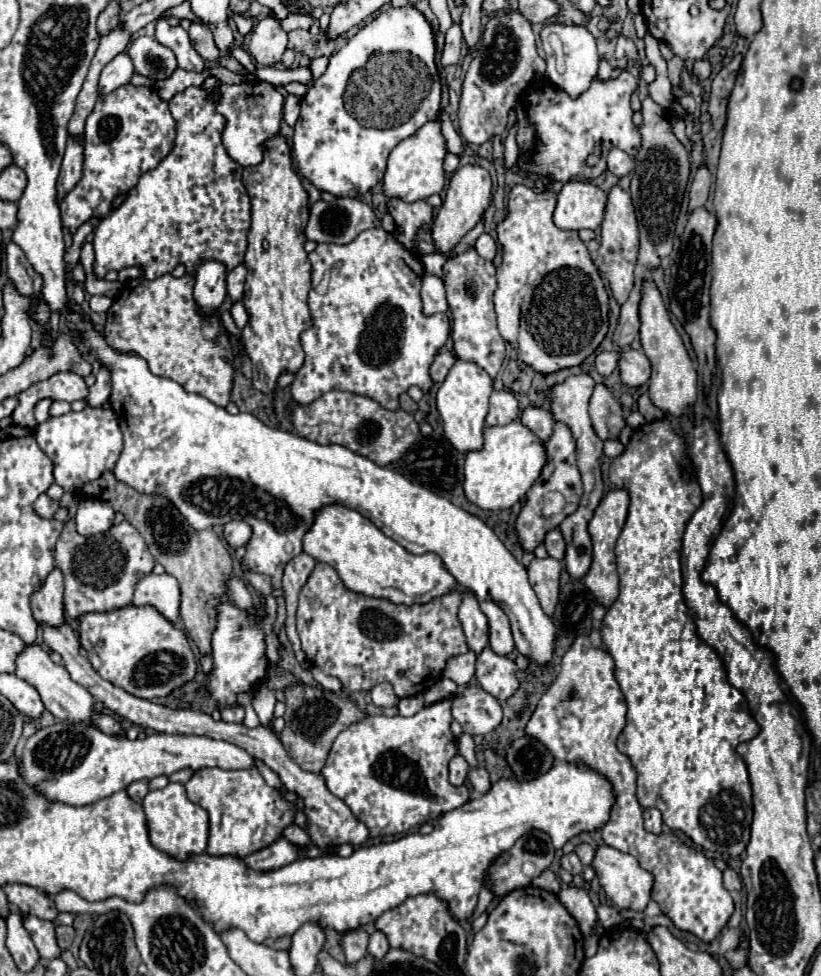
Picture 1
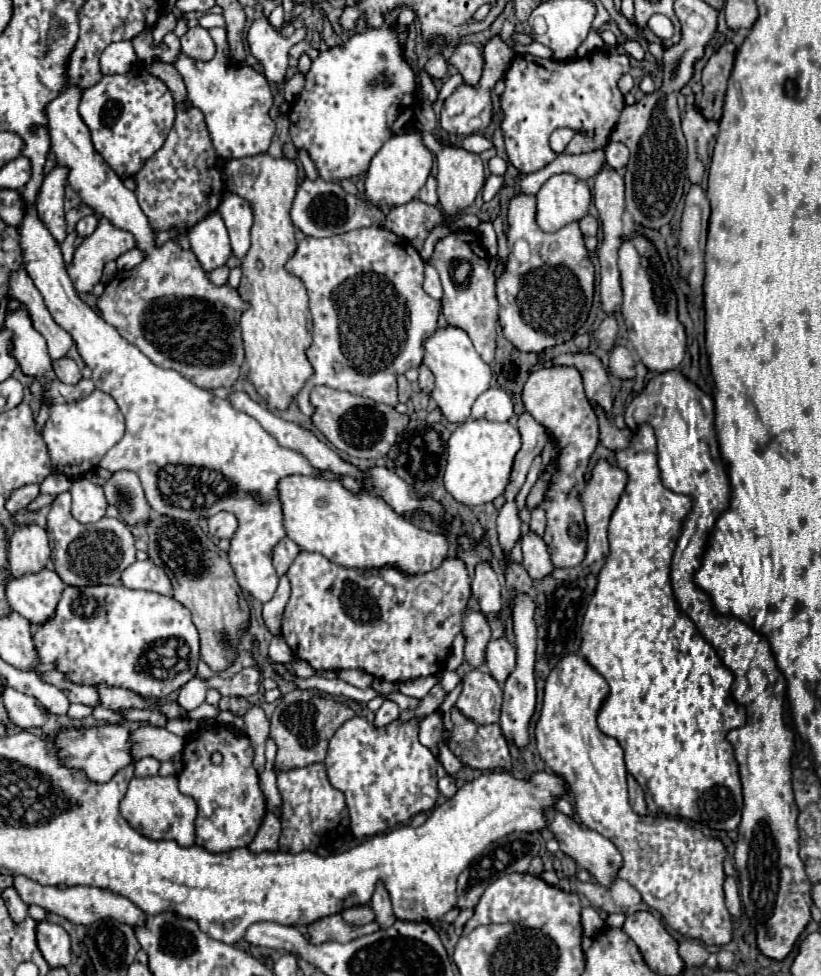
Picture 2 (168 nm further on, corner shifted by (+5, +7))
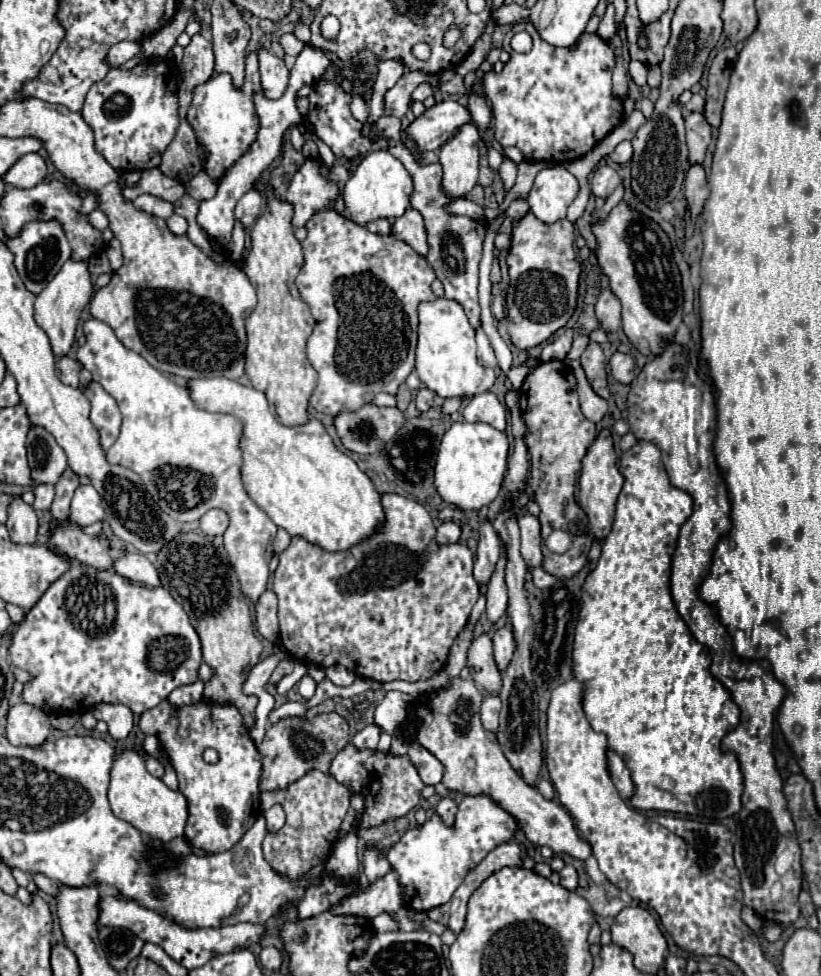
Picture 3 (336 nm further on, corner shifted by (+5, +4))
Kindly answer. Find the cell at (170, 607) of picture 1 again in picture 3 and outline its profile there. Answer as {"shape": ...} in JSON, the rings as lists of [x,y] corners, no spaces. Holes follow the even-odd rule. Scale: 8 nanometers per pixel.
{"shape":[[[126,552],[124,558],[114,560],[114,572],[128,578],[134,584],[144,584],[150,588],[160,586],[160,578],[156,568],[152,566],[152,562],[138,554],[138,552]]]}

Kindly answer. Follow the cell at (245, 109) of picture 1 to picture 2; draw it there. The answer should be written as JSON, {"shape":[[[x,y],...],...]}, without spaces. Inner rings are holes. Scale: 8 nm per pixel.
{"shape":[[[216,51],[212,61],[194,61],[182,53],[174,67],[180,71],[186,83],[192,107],[204,113],[212,145],[224,161],[252,157],[268,151],[270,139],[274,135],[274,121],[268,115],[272,107],[272,91],[270,83],[260,71],[250,65],[232,63],[228,67],[222,51]]]}

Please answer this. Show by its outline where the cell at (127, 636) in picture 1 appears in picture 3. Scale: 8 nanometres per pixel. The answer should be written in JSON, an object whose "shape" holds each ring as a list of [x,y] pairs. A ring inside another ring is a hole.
{"shape":[[[72,564],[72,566],[64,572],[64,576],[58,578],[58,580],[44,592],[42,600],[26,614],[24,624],[18,626],[18,632],[14,634],[14,640],[10,642],[10,654],[12,654],[14,666],[24,668],[24,670],[28,670],[28,672],[34,676],[34,680],[30,680],[30,682],[24,684],[22,700],[28,702],[28,704],[34,704],[34,706],[42,708],[42,710],[48,712],[48,714],[56,714],[56,712],[62,712],[62,710],[66,710],[66,712],[70,712],[70,714],[74,714],[74,712],[88,712],[88,710],[90,710],[94,704],[98,704],[98,702],[124,704],[124,706],[128,706],[134,714],[142,714],[142,712],[146,712],[146,710],[158,706],[162,700],[166,700],[166,696],[168,696],[174,688],[196,682],[196,680],[198,680],[198,668],[200,668],[200,664],[202,664],[200,638],[198,638],[194,626],[190,624],[188,614],[186,614],[184,608],[170,596],[168,590],[164,590],[162,586],[160,586],[160,588],[146,588],[146,586],[140,586],[140,584],[132,584],[132,582],[128,582],[126,578],[118,576],[116,572],[98,572],[98,570],[86,568],[86,566],[82,566],[82,564]],[[106,590],[110,590],[110,594],[112,594],[110,600],[112,600],[114,606],[116,606],[116,616],[114,616],[112,626],[110,626],[106,632],[96,634],[96,620],[94,620],[94,616],[92,616],[92,594],[106,594]]]}

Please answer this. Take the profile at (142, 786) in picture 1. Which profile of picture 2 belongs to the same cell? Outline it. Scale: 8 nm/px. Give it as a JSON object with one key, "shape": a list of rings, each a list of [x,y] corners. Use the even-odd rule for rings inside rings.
{"shape":[[[144,757],[136,763],[136,771],[134,775],[136,777],[150,777],[150,775],[158,775],[158,769],[160,769],[160,761],[154,759],[154,757]]]}

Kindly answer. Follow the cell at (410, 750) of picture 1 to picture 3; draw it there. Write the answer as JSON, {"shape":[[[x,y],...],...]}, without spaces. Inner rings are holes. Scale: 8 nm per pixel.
{"shape":[[[348,742],[332,760],[330,776],[334,776],[340,784],[348,786],[352,794],[360,794],[364,798],[364,814],[360,818],[362,828],[378,828],[386,822],[394,822],[406,816],[410,810],[422,804],[422,790],[426,788],[418,774],[418,768],[408,754],[398,756],[392,752],[368,748],[360,750],[352,742]]]}

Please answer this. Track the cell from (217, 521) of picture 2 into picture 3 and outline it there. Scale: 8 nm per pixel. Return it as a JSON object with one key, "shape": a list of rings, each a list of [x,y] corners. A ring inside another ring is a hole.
{"shape":[[[210,510],[206,512],[202,518],[200,518],[200,528],[206,536],[220,536],[226,532],[230,520],[228,520],[228,514],[222,512],[222,510]]]}

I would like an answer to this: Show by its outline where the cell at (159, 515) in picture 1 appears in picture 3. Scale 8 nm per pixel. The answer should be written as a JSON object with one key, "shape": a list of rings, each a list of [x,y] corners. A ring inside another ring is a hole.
{"shape":[[[180,532],[172,542],[168,542],[154,562],[162,586],[182,604],[190,622],[194,624],[200,640],[204,662],[214,670],[210,686],[204,688],[204,700],[212,704],[230,704],[238,708],[244,718],[244,726],[254,726],[254,710],[258,704],[256,696],[246,696],[242,692],[242,682],[250,666],[258,664],[262,654],[262,642],[254,636],[250,608],[242,596],[234,568],[230,568],[224,548],[212,546],[212,542],[196,532]]]}

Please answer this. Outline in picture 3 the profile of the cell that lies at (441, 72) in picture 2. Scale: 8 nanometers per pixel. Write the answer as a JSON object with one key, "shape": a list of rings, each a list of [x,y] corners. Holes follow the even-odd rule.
{"shape":[[[426,70],[404,72],[402,78],[396,82],[396,86],[392,90],[388,90],[388,94],[386,94],[386,114],[404,118],[406,108],[410,108],[410,96],[412,96],[414,88],[420,84],[438,86],[438,82],[440,82],[440,74],[432,74]]]}

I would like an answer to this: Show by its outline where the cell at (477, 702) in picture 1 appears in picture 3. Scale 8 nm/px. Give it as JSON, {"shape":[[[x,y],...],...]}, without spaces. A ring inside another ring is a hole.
{"shape":[[[486,694],[480,708],[482,726],[490,732],[496,732],[498,728],[498,712],[500,712],[500,698],[496,694]]]}

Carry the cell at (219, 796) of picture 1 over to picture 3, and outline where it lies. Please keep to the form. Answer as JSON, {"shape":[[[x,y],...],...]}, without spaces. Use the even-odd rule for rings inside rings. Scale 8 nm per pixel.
{"shape":[[[168,702],[158,704],[140,718],[144,734],[156,734],[164,748],[170,752],[180,782],[180,792],[188,800],[186,840],[208,854],[230,850],[246,830],[260,816],[260,756],[242,724],[242,716],[228,704],[192,704],[174,708]],[[204,748],[216,748],[220,754],[218,764],[206,764],[202,758]]]}

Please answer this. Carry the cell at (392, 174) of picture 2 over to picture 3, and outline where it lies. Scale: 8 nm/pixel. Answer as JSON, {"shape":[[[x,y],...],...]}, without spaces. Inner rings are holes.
{"shape":[[[376,150],[376,152],[370,152],[366,158],[362,158],[362,162],[356,166],[352,178],[344,186],[342,198],[346,204],[348,216],[356,224],[364,226],[366,222],[376,220],[376,218],[402,216],[406,212],[406,208],[410,206],[412,190],[414,190],[412,176],[404,168],[404,164],[398,158],[394,158],[388,150]]]}

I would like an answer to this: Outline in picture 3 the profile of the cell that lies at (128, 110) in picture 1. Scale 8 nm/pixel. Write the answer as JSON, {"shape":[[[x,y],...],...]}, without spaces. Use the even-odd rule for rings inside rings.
{"shape":[[[168,60],[140,62],[132,70],[110,68],[106,78],[86,94],[82,116],[94,130],[96,150],[114,170],[132,172],[160,166],[162,152],[172,142],[180,124],[176,84],[168,74],[174,74]]]}

